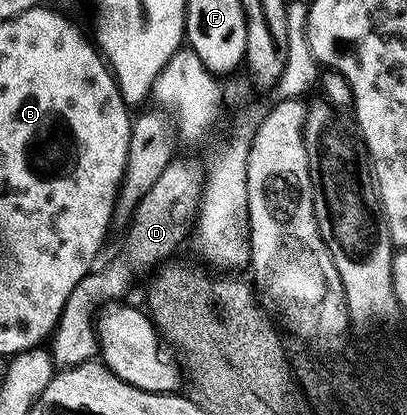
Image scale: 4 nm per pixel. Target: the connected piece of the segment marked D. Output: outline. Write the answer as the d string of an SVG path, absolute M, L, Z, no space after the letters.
M175 158L168 164L155 184L137 204L128 225L126 238L114 258L101 269L86 274L69 294L62 310L61 320L50 340L51 358L57 367L78 366L95 359L100 352L96 313L104 304L119 301L133 284L138 272L149 273L169 261L193 231L197 210L201 202L205 175L194 163Z

